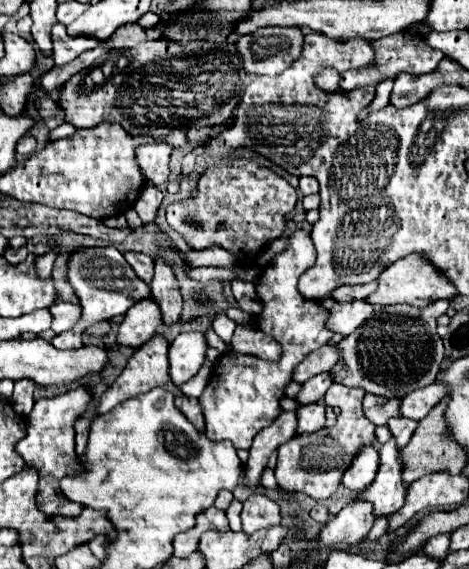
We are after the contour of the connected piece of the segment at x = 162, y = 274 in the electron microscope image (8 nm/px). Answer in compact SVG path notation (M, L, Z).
M163 257L155 259L155 275L151 281L151 295L161 303L161 313L165 323L175 323L181 315L181 293L179 283L173 273L173 265L169 265Z

